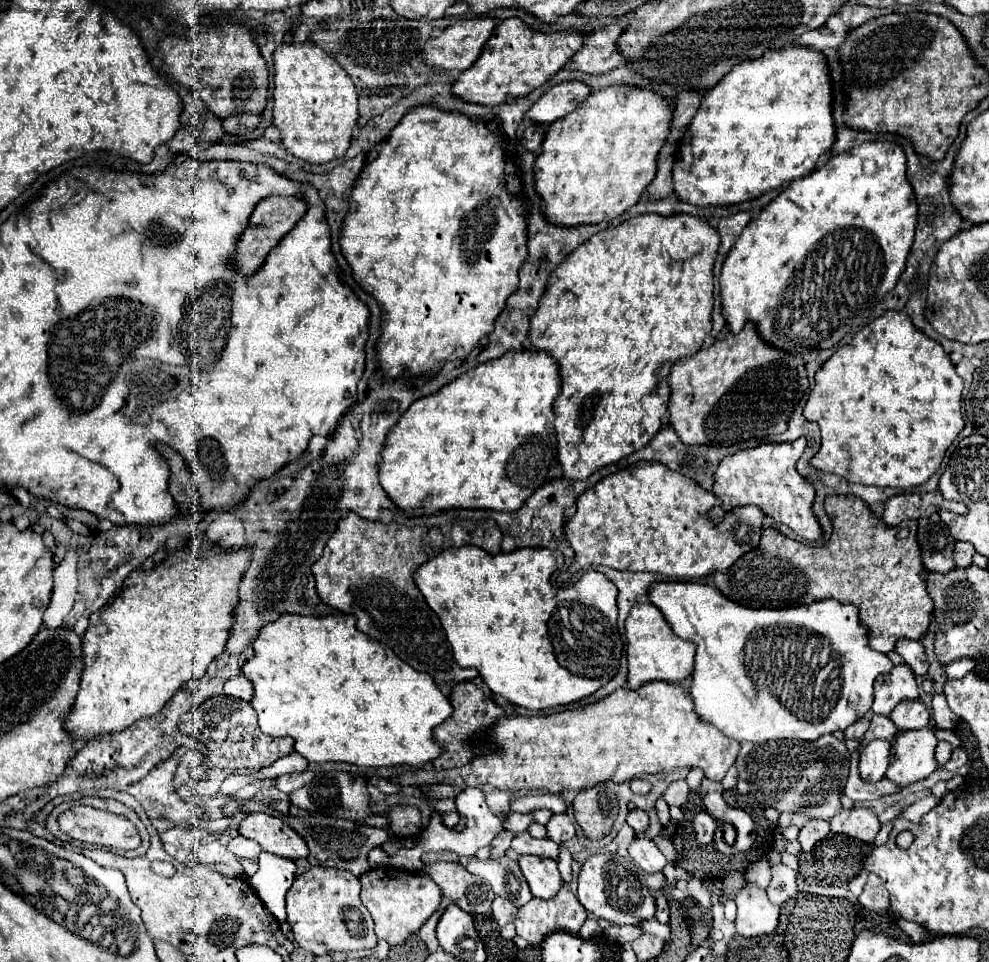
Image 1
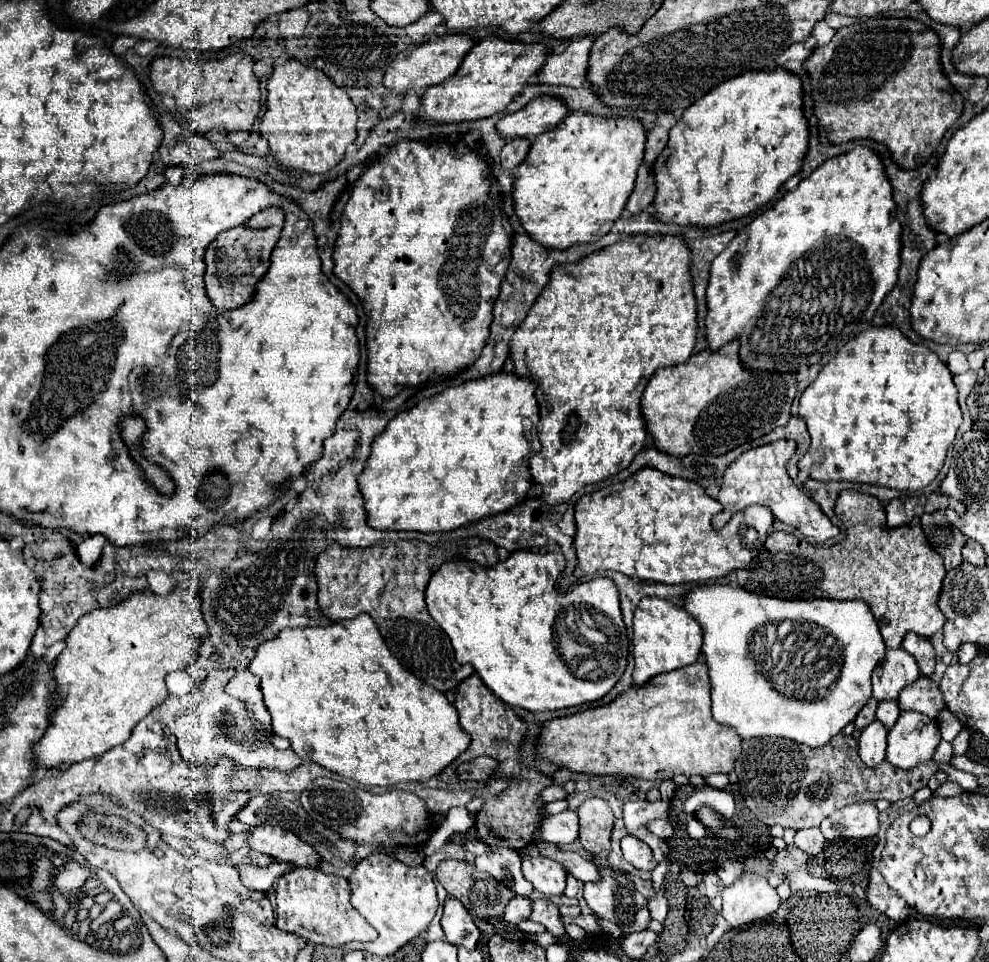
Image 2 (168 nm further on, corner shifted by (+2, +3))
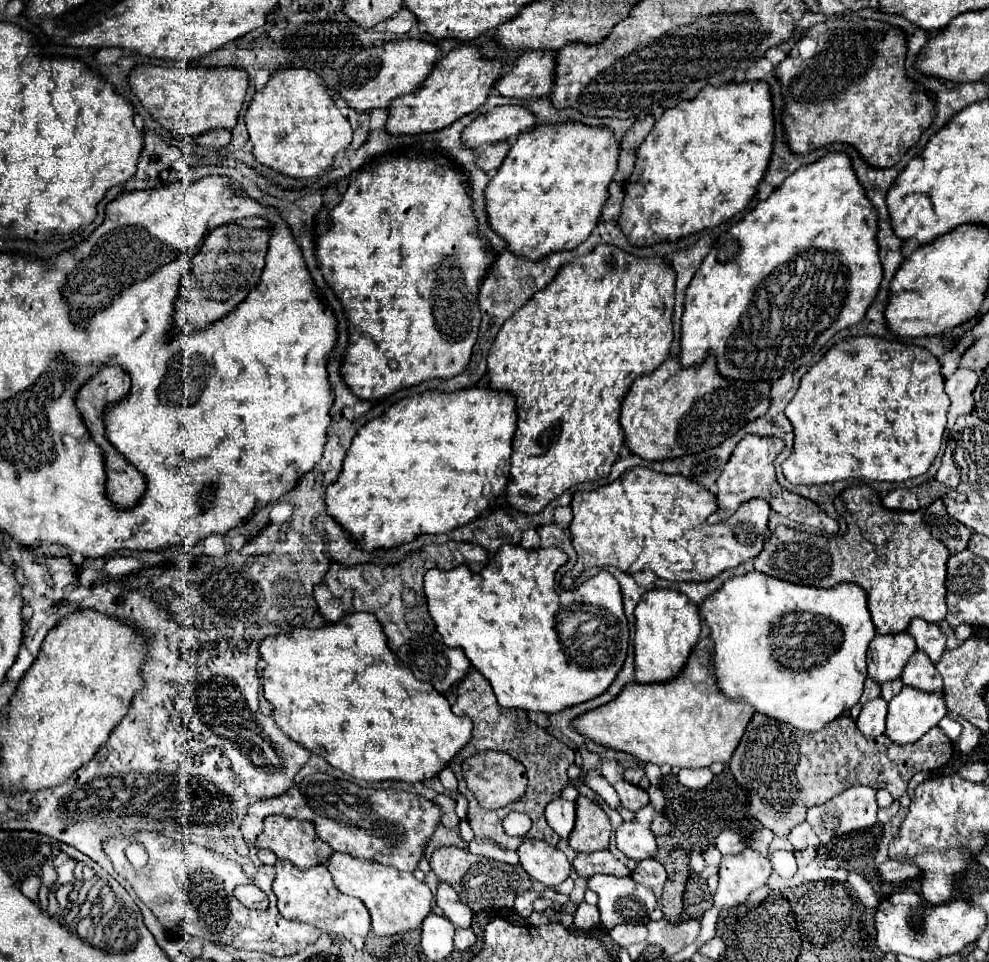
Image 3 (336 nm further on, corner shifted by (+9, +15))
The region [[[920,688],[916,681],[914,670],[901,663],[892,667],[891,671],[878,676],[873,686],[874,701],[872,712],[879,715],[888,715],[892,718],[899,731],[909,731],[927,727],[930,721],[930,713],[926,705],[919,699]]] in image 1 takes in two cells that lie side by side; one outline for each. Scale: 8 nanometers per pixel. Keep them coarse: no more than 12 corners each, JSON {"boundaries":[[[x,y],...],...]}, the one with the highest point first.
{"boundaries":[[[902,662],[876,679],[871,710],[890,716],[919,699],[914,670]],[[920,699],[898,703],[890,713],[899,731],[927,727],[930,713]]]}

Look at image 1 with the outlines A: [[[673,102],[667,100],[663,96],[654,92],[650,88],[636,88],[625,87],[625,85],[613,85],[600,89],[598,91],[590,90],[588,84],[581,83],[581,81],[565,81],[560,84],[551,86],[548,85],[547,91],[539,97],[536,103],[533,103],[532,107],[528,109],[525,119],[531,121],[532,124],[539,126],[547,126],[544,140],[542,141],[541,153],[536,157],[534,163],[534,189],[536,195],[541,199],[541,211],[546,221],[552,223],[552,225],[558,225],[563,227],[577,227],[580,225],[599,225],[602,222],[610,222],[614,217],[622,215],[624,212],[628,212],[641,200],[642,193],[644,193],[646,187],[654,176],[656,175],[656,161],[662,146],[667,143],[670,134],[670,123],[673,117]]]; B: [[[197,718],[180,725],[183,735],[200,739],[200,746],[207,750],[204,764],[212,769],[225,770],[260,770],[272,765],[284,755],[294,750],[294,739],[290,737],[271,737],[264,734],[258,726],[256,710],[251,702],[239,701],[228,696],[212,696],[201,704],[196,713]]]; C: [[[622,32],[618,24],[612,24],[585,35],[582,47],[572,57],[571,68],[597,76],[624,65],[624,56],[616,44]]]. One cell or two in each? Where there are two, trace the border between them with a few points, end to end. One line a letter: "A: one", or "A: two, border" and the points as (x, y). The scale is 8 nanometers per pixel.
A: two, border (591, 90), (570, 112), (561, 118), (555, 119), (547, 126)
B: one
C: one

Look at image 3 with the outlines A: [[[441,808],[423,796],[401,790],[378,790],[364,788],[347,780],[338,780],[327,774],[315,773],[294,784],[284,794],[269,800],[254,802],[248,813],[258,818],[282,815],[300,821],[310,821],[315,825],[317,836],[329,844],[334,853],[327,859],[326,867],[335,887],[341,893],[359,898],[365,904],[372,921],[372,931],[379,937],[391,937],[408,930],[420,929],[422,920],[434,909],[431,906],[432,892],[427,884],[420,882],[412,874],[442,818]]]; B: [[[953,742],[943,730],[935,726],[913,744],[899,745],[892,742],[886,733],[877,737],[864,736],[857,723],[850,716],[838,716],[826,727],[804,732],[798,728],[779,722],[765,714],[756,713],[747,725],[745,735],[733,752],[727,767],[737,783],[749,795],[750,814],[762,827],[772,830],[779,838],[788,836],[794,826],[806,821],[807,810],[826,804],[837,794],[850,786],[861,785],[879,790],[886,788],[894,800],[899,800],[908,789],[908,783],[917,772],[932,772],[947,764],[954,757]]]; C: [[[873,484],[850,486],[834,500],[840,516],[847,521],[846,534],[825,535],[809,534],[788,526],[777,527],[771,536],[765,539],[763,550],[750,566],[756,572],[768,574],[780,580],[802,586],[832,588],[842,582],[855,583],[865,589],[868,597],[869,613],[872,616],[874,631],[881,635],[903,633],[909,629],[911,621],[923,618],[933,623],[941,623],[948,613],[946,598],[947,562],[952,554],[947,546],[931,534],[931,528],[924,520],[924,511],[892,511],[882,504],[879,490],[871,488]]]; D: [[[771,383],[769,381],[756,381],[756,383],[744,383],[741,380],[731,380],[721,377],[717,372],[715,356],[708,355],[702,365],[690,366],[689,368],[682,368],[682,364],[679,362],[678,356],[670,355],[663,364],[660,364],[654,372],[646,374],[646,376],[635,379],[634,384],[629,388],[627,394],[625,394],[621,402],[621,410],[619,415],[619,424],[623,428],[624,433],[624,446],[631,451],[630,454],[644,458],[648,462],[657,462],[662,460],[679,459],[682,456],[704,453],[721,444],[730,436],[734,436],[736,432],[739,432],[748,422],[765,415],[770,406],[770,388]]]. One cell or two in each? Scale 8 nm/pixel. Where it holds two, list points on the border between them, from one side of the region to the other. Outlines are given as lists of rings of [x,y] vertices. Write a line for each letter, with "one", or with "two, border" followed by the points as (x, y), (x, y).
A: two, border (334, 852), (344, 852), (411, 873)
B: one
C: one
D: one

